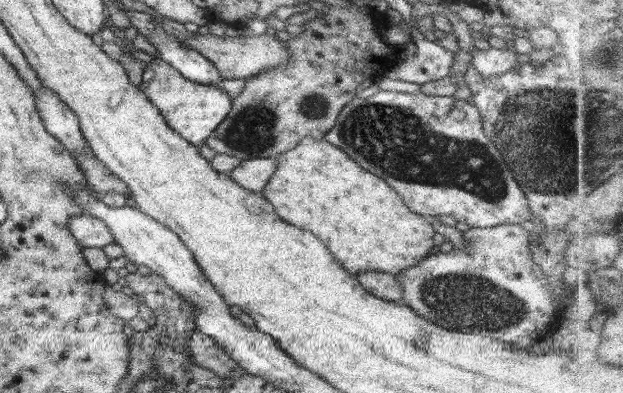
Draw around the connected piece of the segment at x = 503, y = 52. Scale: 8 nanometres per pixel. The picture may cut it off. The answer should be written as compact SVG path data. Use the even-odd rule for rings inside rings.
M490 47L487 50L477 50L473 54L471 65L474 69L484 75L484 77L492 77L502 75L510 71L518 63L518 54L508 49L497 49Z

